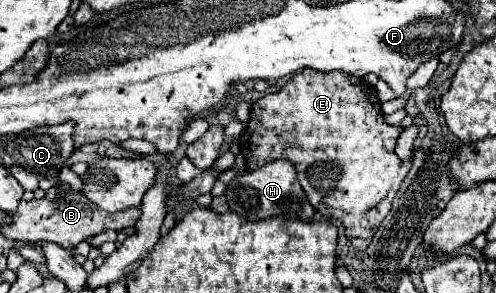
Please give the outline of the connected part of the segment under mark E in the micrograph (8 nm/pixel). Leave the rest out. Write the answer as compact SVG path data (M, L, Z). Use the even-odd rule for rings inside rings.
M303 68L301 72L295 72L279 92L265 94L253 104L251 118L241 132L239 142L247 170L257 170L275 158L293 162L297 178L313 208L323 218L341 222L353 248L363 252L381 224L381 218L385 218L385 206L389 206L411 168L409 160L403 162L395 154L395 142L401 132L401 126L389 126L383 120L377 92L365 80L347 76L345 72L313 72L313 68Z

